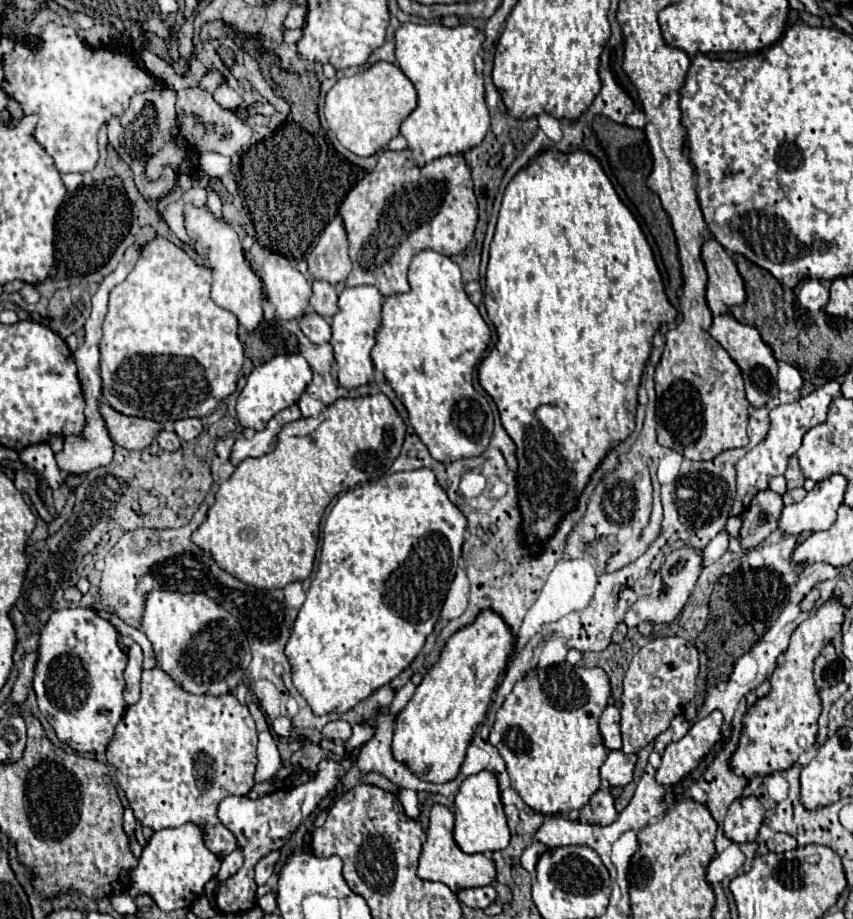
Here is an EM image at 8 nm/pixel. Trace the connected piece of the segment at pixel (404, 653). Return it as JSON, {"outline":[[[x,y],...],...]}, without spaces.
{"outline":[[[414,469],[414,471],[392,473],[388,477],[382,477],[374,483],[368,483],[368,485],[360,485],[360,487],[344,493],[342,497],[338,497],[336,505],[332,507],[332,511],[324,523],[324,541],[322,541],[322,553],[320,553],[320,565],[318,565],[316,577],[310,583],[306,601],[304,601],[302,609],[298,611],[292,635],[290,635],[286,649],[284,649],[284,653],[292,665],[292,683],[298,689],[298,693],[308,701],[314,715],[348,711],[358,701],[366,699],[376,689],[388,685],[406,667],[410,667],[410,663],[416,659],[416,655],[424,647],[426,637],[430,635],[436,621],[440,619],[440,609],[444,605],[444,597],[446,597],[450,583],[452,583],[452,577],[456,575],[456,569],[458,569],[458,559],[462,553],[464,535],[466,535],[464,513],[448,499],[446,491],[440,487],[440,483],[436,481],[436,477],[430,469]]]}

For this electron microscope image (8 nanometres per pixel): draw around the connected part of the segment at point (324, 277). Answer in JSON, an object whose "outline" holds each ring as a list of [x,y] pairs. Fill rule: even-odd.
{"outline":[[[332,219],[324,233],[320,233],[320,239],[312,253],[306,259],[308,263],[308,281],[328,281],[330,285],[336,285],[340,281],[346,281],[352,263],[348,257],[348,239],[342,225],[342,219]]]}

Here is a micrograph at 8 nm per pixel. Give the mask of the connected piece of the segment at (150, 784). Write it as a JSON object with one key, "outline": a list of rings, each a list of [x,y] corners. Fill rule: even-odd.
{"outline":[[[154,667],[150,671],[142,671],[140,701],[128,707],[116,725],[106,757],[108,763],[118,769],[118,785],[124,791],[136,819],[144,827],[160,831],[166,827],[180,827],[184,823],[200,825],[200,829],[204,829],[204,843],[208,849],[224,857],[226,841],[232,841],[232,831],[220,825],[216,809],[224,797],[246,795],[254,787],[256,743],[258,731],[254,727],[254,719],[248,707],[240,705],[232,693],[222,697],[192,695],[180,689],[162,669]]]}

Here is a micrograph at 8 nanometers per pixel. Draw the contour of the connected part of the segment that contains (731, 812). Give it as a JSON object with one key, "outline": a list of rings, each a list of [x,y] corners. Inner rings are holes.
{"outline":[[[738,797],[730,807],[724,819],[724,833],[736,843],[754,841],[758,829],[764,821],[764,807],[756,797]]]}

